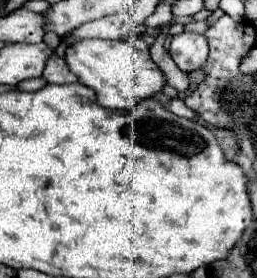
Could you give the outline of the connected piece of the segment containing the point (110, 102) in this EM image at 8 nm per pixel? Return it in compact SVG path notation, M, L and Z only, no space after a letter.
M141 37L119 41L83 39L67 49L65 61L69 71L79 77L79 83L99 93L99 105L109 109L133 109L137 101L153 97L165 85L159 67L151 61L149 45Z

